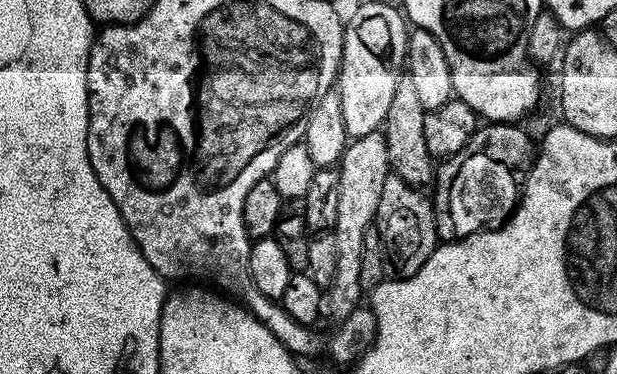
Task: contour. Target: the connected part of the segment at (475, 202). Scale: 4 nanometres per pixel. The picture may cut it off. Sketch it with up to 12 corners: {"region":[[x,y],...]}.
{"region":[[464,157],[447,195],[458,238],[500,228],[519,200],[514,170]]}

